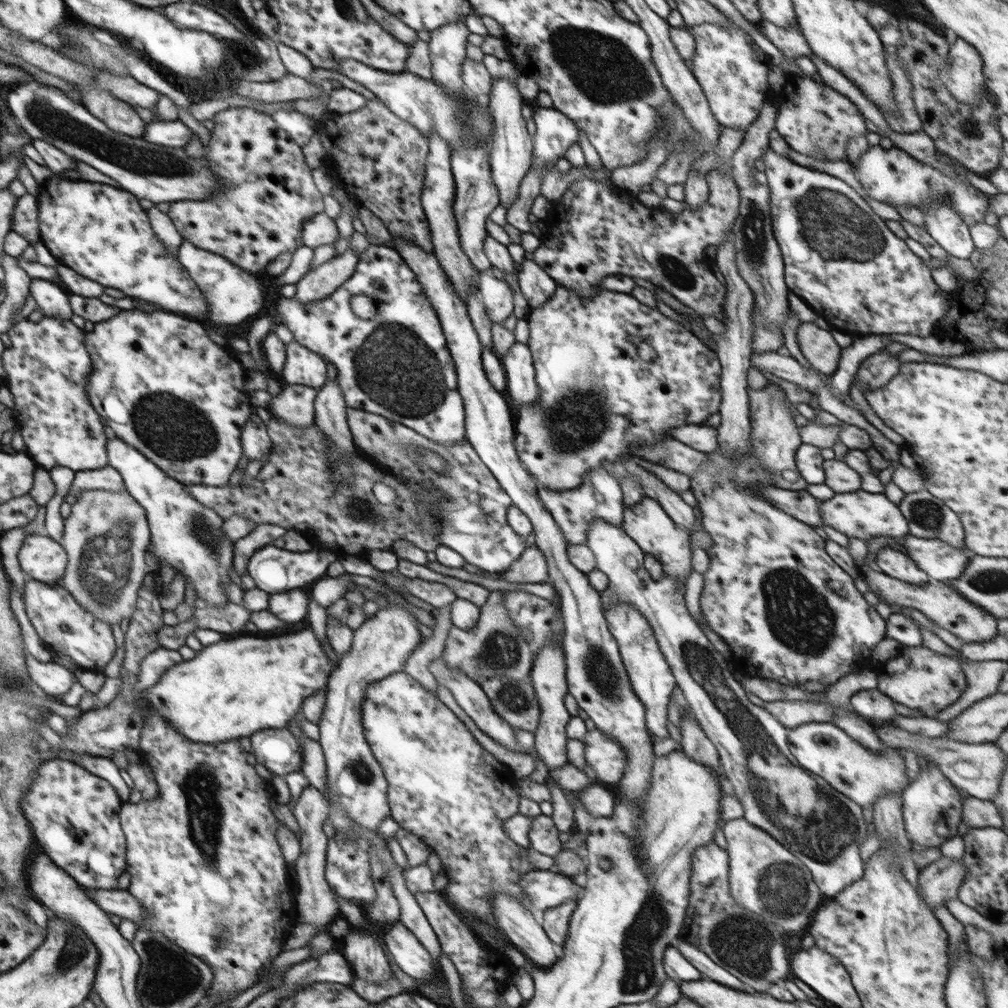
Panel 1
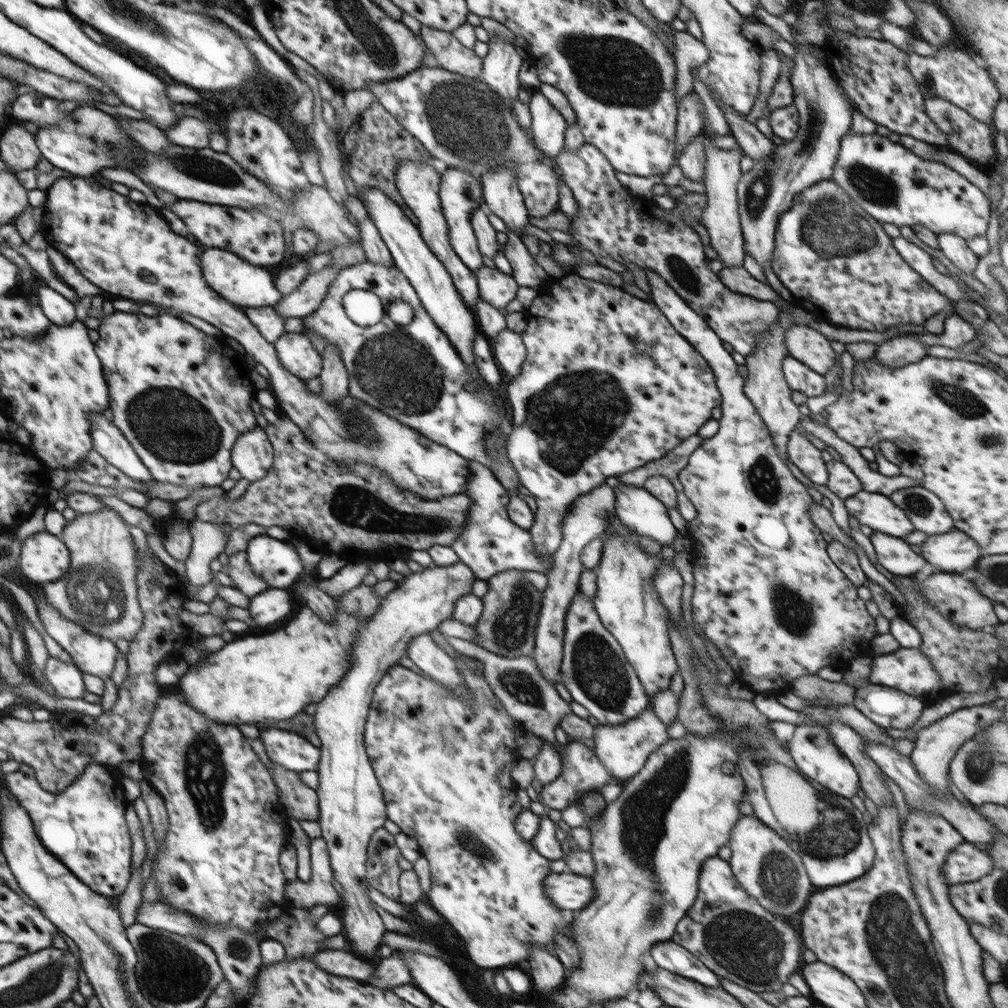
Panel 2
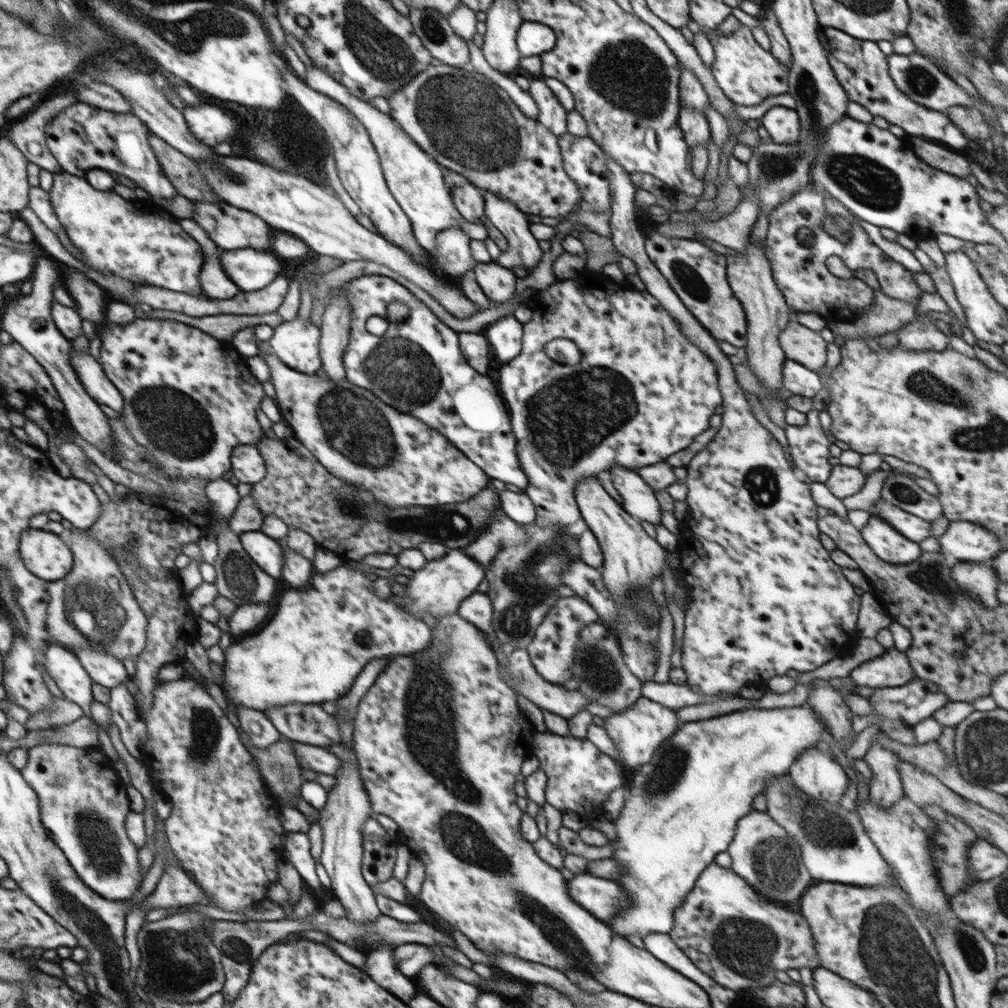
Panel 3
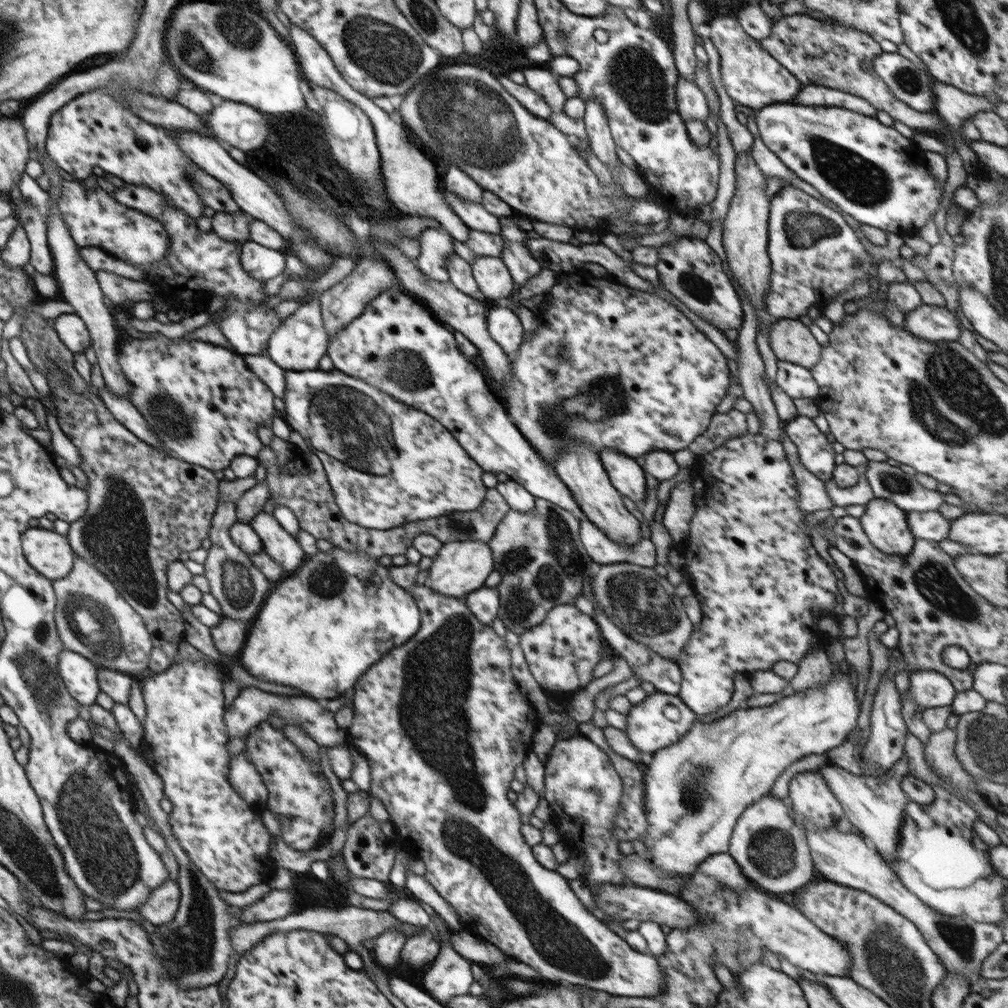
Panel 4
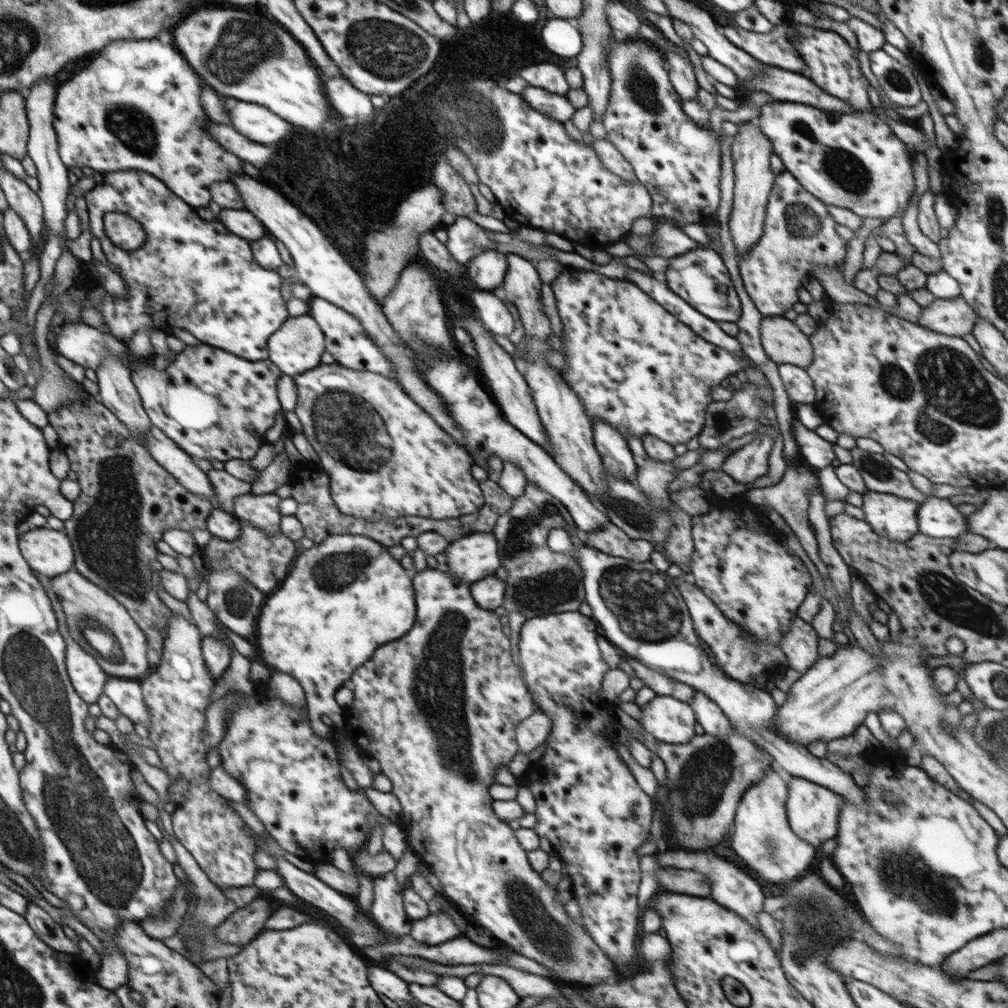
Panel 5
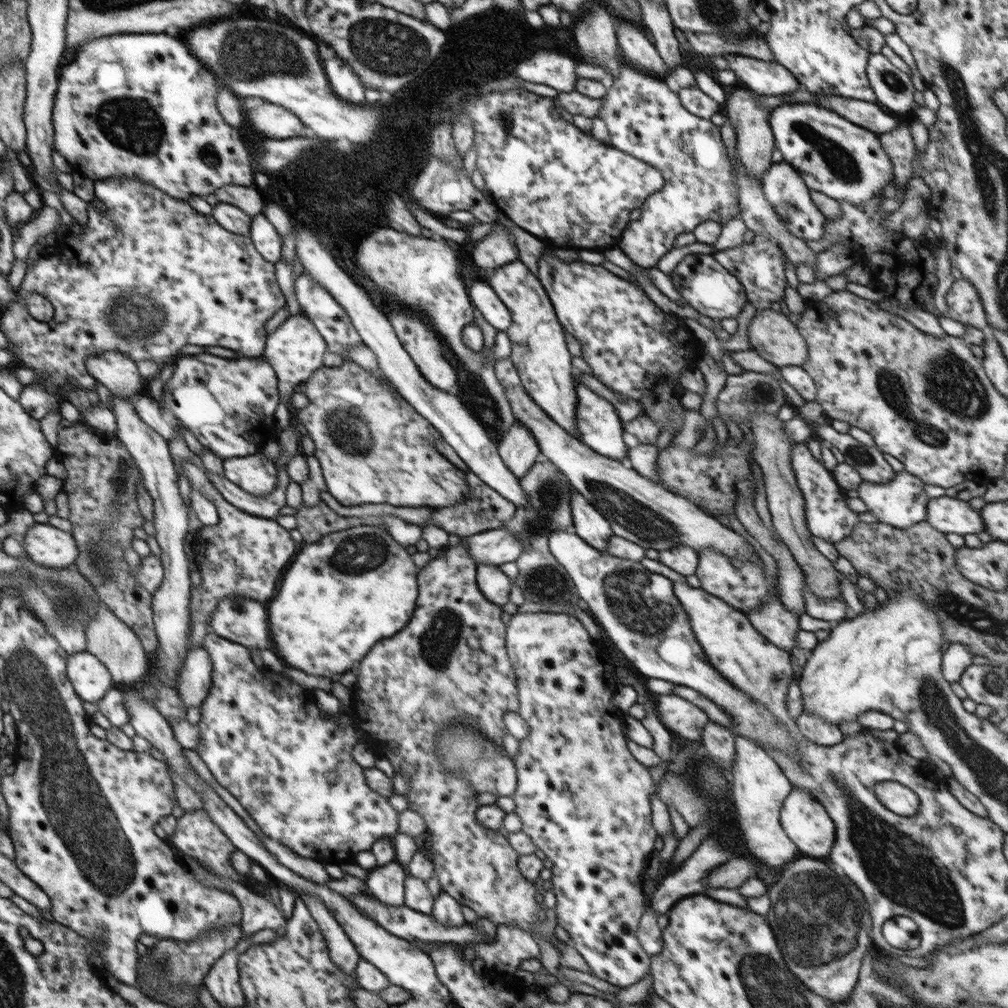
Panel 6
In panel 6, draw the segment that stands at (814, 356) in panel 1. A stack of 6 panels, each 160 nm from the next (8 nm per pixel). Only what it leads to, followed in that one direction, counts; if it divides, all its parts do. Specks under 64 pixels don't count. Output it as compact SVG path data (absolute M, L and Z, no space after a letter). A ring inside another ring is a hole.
M758 309L748 327L751 349L764 360L783 366L803 366L808 358L808 345L780 309Z

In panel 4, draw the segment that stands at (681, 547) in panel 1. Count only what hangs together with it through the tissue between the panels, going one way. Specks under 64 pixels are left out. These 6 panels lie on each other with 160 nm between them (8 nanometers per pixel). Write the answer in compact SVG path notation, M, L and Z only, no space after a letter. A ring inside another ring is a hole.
M603 448L598 455L614 488L634 502L644 501L648 489L646 476L635 459L611 448Z

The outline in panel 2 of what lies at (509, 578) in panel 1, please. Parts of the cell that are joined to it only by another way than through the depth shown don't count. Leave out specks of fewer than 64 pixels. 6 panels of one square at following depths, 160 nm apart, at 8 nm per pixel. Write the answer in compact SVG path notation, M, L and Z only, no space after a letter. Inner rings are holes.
M576 271L570 272L560 279L553 279L552 284L548 284L545 288L538 288L538 293L527 310L530 312L527 319L527 328L520 334L527 350L527 357L522 372L516 378L513 378L506 388L508 404L512 408L513 424L506 440L506 451L511 465L518 471L521 484L528 488L537 502L535 521L528 530L532 535L534 545L536 545L536 551L542 557L552 557L560 547L562 536L564 536L561 531L563 514L566 514L569 506L580 495L588 494L592 489L604 483L608 476L618 477L622 473L644 466L647 462L662 458L683 440L697 434L698 429L707 420L712 419L712 410L716 406L721 406L723 400L717 387L714 371L706 363L706 360L670 324L666 315L652 300L646 301L629 294L622 288L619 289L618 280L614 284L602 284L595 280L582 278ZM636 342L642 342L646 346L650 345L652 357L640 356L636 347L634 347Z

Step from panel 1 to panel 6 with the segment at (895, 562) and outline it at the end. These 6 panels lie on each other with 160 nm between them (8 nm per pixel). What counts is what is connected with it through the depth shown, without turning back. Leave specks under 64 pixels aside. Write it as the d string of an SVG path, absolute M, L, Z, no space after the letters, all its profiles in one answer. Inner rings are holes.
M905 470L897 472L895 477L886 484L874 484L863 480L857 491L860 500L866 504L867 511L874 514L880 522L894 528L910 528L926 520L927 504L930 497L924 491L924 484L924 481Z

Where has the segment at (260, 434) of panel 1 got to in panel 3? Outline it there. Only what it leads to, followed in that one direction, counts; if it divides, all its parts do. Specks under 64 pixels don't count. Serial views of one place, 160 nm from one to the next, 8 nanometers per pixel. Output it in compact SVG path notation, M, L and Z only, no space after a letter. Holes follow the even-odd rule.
M238 445L232 449L231 471L244 484L256 484L267 473L266 461L257 445Z

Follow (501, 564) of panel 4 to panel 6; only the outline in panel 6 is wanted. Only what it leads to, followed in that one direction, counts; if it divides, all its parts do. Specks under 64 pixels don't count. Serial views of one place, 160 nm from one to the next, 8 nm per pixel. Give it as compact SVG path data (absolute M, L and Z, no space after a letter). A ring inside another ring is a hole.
M548 458L532 465L519 481L529 500L529 508L521 506L504 524L505 529L524 545L521 556L515 561L520 572L512 583L520 587L525 601L543 604L546 607L571 605L572 598L578 593L577 588L564 566L550 553L548 539L550 533L557 528L573 528L570 504L572 486L566 475Z

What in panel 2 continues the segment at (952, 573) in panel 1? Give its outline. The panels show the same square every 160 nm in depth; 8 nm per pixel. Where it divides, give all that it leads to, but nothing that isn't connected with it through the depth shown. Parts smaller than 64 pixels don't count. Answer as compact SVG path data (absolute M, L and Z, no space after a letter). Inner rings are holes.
M956 528L943 534L930 535L920 545L920 550L926 563L935 566L942 573L962 575L965 570L974 568L982 557L980 547L972 538Z

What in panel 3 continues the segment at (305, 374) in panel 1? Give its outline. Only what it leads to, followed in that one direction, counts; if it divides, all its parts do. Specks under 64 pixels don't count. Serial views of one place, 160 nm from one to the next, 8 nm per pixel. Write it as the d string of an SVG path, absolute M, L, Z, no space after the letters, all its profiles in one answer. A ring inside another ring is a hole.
M298 316L294 320L280 323L275 329L272 338L269 340L274 354L286 366L297 370L302 374L319 374L321 368L321 356L319 344L321 342L321 329L318 328L310 318L300 319Z

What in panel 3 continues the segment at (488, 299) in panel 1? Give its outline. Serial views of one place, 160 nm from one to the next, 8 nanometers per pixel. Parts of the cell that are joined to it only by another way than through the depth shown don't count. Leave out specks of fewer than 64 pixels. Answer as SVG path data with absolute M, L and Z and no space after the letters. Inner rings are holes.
M496 261L476 262L474 266L476 282L490 301L507 302L515 294L515 284L519 272L500 266Z

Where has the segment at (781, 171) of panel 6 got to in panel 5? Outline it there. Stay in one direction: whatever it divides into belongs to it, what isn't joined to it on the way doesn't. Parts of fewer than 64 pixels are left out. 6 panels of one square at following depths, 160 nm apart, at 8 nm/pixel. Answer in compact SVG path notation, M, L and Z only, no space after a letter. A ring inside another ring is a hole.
M782 171L775 177L774 186L766 205L764 230L760 240L743 256L738 256L739 273L745 289L756 308L763 316L780 316L792 308L798 299L798 290L803 288L802 280L812 276L813 266L840 269L844 266L847 240L842 239L835 228L835 220L828 212L828 208L818 198L815 198L788 172Z

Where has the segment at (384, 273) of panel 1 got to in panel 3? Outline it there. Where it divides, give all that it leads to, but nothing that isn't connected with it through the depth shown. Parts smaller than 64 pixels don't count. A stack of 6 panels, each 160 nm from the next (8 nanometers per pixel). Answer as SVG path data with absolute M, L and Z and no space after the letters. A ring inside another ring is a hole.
M362 275L347 280L341 284L340 288L332 289L327 294L327 300L339 294L342 288L345 288L345 298L351 306L351 331L348 347L342 357L346 378L354 386L370 390L374 396L386 402L388 406L396 408L398 412L411 414L445 436L460 452L479 466L490 479L497 478L505 484L514 484L525 490L528 486L528 477L524 474L518 460L517 440L512 430L505 399L499 392L499 387L494 386L490 376L480 374L469 365L458 344L458 333L442 323L425 302L416 298L416 295L405 286L386 275ZM394 301L406 303L410 307L409 315L403 320L389 320L388 328L382 336L370 333L366 329L366 320L370 316L380 316L388 320L387 306Z

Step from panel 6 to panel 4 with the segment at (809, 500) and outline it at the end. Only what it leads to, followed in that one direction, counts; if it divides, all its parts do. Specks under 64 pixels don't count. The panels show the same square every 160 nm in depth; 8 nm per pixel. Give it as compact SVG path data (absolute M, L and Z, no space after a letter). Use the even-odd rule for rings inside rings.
M798 415L794 420L787 421L785 431L790 440L797 446L800 462L825 483L832 478L835 466L835 452L826 434L822 433L811 418Z

